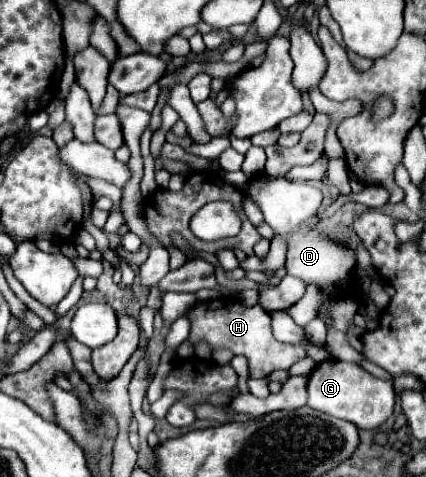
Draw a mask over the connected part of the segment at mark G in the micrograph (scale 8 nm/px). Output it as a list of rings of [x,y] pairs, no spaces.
[[[326,359],[314,367],[308,377],[308,407],[328,413],[332,417],[354,423],[360,429],[378,429],[392,415],[396,401],[396,393],[392,389],[392,381],[380,379],[364,371],[360,365]]]

